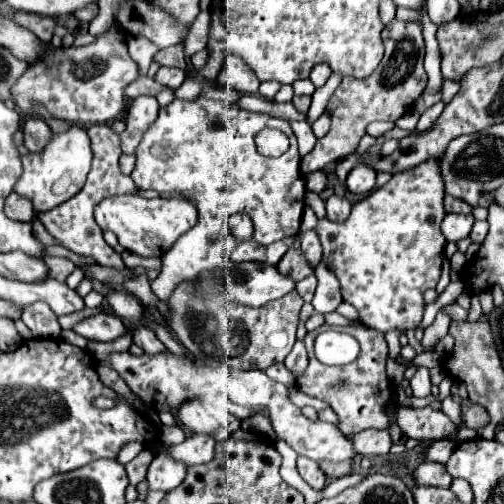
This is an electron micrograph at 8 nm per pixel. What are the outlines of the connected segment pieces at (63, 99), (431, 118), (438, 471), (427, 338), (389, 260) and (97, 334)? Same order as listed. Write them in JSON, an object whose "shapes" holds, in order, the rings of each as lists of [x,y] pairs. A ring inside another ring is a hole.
{"shapes":[[[[117,22],[111,24],[111,28],[99,36],[95,36],[95,40],[89,46],[79,46],[79,48],[63,48],[57,52],[49,52],[43,56],[41,62],[33,64],[27,68],[27,72],[17,80],[17,84],[13,86],[13,100],[19,108],[19,112],[23,116],[27,114],[35,114],[31,102],[37,100],[41,102],[47,112],[53,118],[65,120],[65,122],[73,122],[79,126],[89,126],[89,124],[105,124],[105,122],[113,122],[115,118],[119,118],[123,114],[125,108],[125,96],[123,96],[123,88],[133,82],[139,76],[139,66],[137,62],[129,56],[125,40],[123,40],[123,32],[117,28]]],[[[441,101],[431,106],[420,116],[415,130],[423,132],[423,130],[430,128],[436,122],[437,118],[439,118],[443,109],[444,104]]],[[[423,462],[417,470],[415,470],[415,480],[421,486],[441,486],[441,488],[449,488],[451,484],[451,476],[447,472],[447,468],[443,464],[433,464],[433,462]]],[[[439,312],[437,318],[435,318],[435,322],[433,322],[433,324],[425,330],[425,334],[423,334],[423,340],[421,340],[423,350],[429,350],[429,348],[435,346],[441,338],[445,338],[447,332],[449,332],[449,324],[451,324],[449,316],[447,316],[445,312]]],[[[435,158],[425,160],[419,166],[409,168],[405,172],[393,174],[393,178],[383,188],[371,192],[367,198],[353,204],[351,216],[343,224],[331,222],[327,218],[319,220],[317,234],[323,246],[323,260],[329,264],[329,268],[341,282],[343,300],[359,310],[361,322],[367,328],[379,330],[383,334],[393,328],[407,332],[409,328],[415,328],[421,322],[425,310],[423,292],[435,288],[441,278],[441,254],[447,242],[439,228],[445,216],[443,198],[445,186],[439,170],[439,158]]],[[[103,312],[93,318],[87,318],[81,324],[77,324],[73,330],[83,338],[97,340],[97,342],[113,342],[129,332],[125,322],[113,312]]]]}

